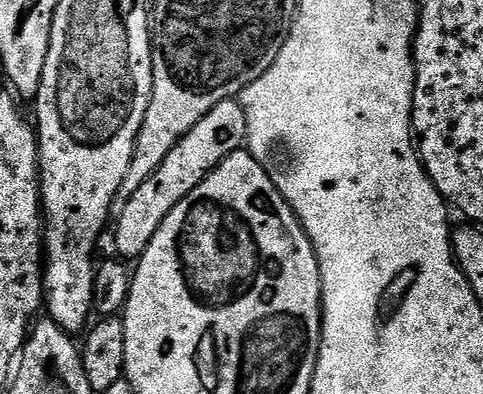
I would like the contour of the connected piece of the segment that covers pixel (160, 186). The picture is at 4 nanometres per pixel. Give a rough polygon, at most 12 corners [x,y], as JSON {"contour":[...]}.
{"contour":[[223,100],[177,142],[114,220],[115,255],[139,261],[170,210],[245,144]]}

